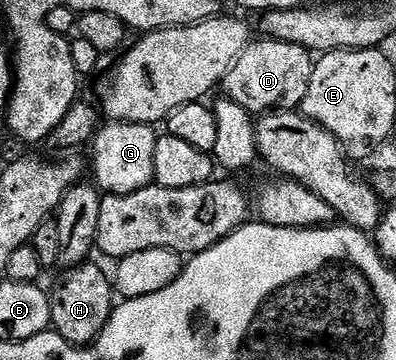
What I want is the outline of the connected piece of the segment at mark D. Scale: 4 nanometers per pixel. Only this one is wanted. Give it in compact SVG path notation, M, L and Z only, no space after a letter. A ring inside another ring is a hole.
M267 37L249 43L248 48L234 61L226 73L222 91L242 109L253 113L271 113L277 109L290 111L299 108L310 89L310 77L314 66L313 52L302 45L283 43Z

